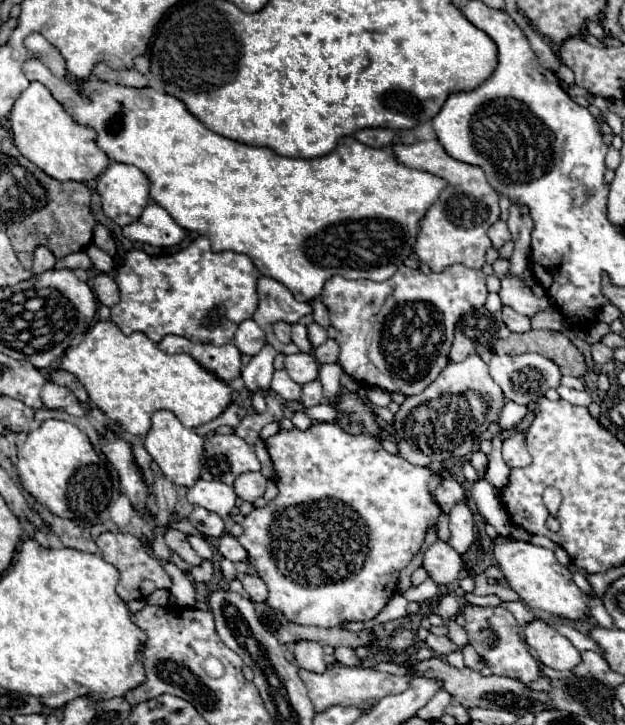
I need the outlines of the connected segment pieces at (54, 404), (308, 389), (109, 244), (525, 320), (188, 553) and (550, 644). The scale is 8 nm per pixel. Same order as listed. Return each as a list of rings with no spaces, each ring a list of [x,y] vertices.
[[[47,381],[41,391],[41,401],[47,409],[65,409],[67,405],[71,405],[75,401],[75,395],[67,387]]]
[[[315,379],[315,381],[311,381],[311,383],[307,383],[307,385],[303,385],[303,389],[301,389],[301,399],[299,399],[299,403],[301,405],[307,405],[307,407],[311,407],[311,405],[319,405],[319,403],[323,403],[325,399],[323,399],[323,387],[321,387],[321,383]]]
[[[99,223],[99,225],[95,227],[95,231],[93,231],[93,243],[95,243],[99,249],[103,249],[105,253],[109,253],[111,257],[113,257],[113,255],[115,255],[115,251],[117,251],[113,237],[109,235],[107,227],[105,227],[105,225],[101,225],[101,223]]]
[[[503,307],[503,323],[507,325],[509,331],[517,331],[517,333],[531,329],[531,319],[525,315],[519,315],[511,307]]]
[[[167,529],[167,531],[165,531],[165,543],[167,543],[167,547],[169,547],[173,553],[177,553],[189,567],[195,567],[195,565],[199,565],[203,559],[191,549],[191,545],[187,543],[185,537],[187,537],[185,533],[179,533],[179,531],[175,531],[175,529]]]
[[[533,619],[523,627],[525,641],[531,649],[539,651],[543,665],[551,669],[573,669],[581,657],[567,637],[555,631],[545,619]]]

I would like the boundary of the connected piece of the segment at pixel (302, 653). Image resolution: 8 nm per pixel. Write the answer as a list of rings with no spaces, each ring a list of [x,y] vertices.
[[[299,641],[293,645],[295,661],[301,669],[313,671],[313,673],[325,673],[323,648],[313,641]]]

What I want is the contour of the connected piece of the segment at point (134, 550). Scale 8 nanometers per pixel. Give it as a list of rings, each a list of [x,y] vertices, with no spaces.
[[[103,533],[97,537],[97,547],[101,551],[101,557],[115,565],[121,573],[119,585],[117,585],[117,595],[123,601],[133,601],[133,599],[147,599],[155,589],[159,587],[171,587],[171,577],[159,563],[159,559],[149,557],[143,549],[143,541],[133,537],[133,535],[121,535],[121,533]]]

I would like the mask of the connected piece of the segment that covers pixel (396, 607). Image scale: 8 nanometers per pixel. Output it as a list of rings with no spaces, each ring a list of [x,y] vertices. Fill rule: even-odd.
[[[394,594],[382,611],[372,620],[367,622],[343,622],[341,628],[350,631],[360,631],[363,629],[373,629],[388,621],[403,618],[408,615],[407,607],[409,602],[399,594]]]

